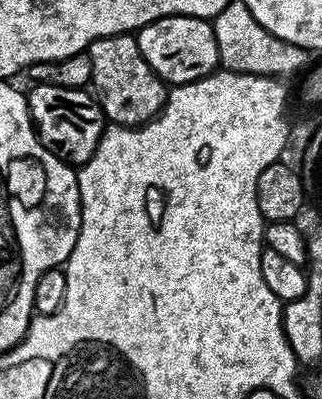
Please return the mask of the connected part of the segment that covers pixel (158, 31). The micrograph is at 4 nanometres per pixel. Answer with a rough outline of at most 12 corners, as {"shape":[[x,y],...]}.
{"shape":[[161,17],[138,46],[171,86],[219,68],[213,24]]}

